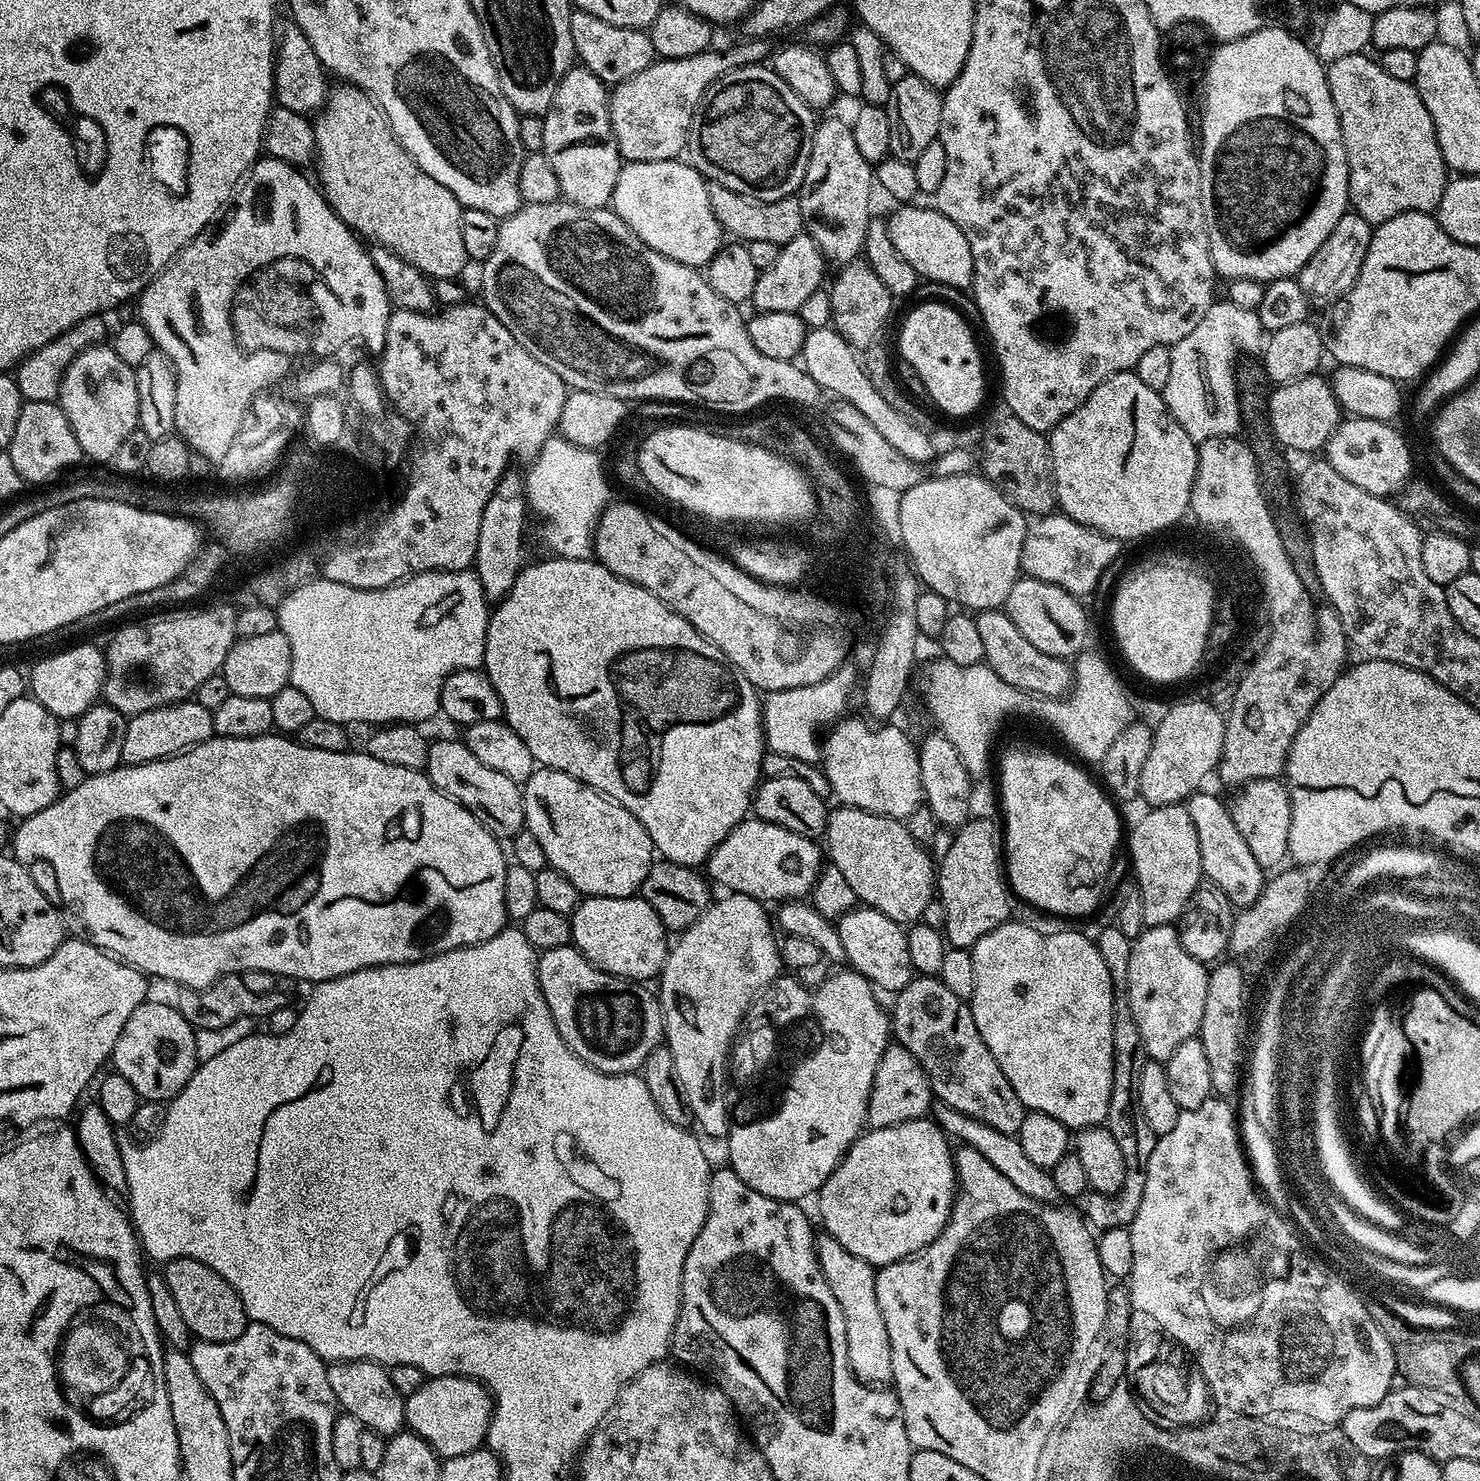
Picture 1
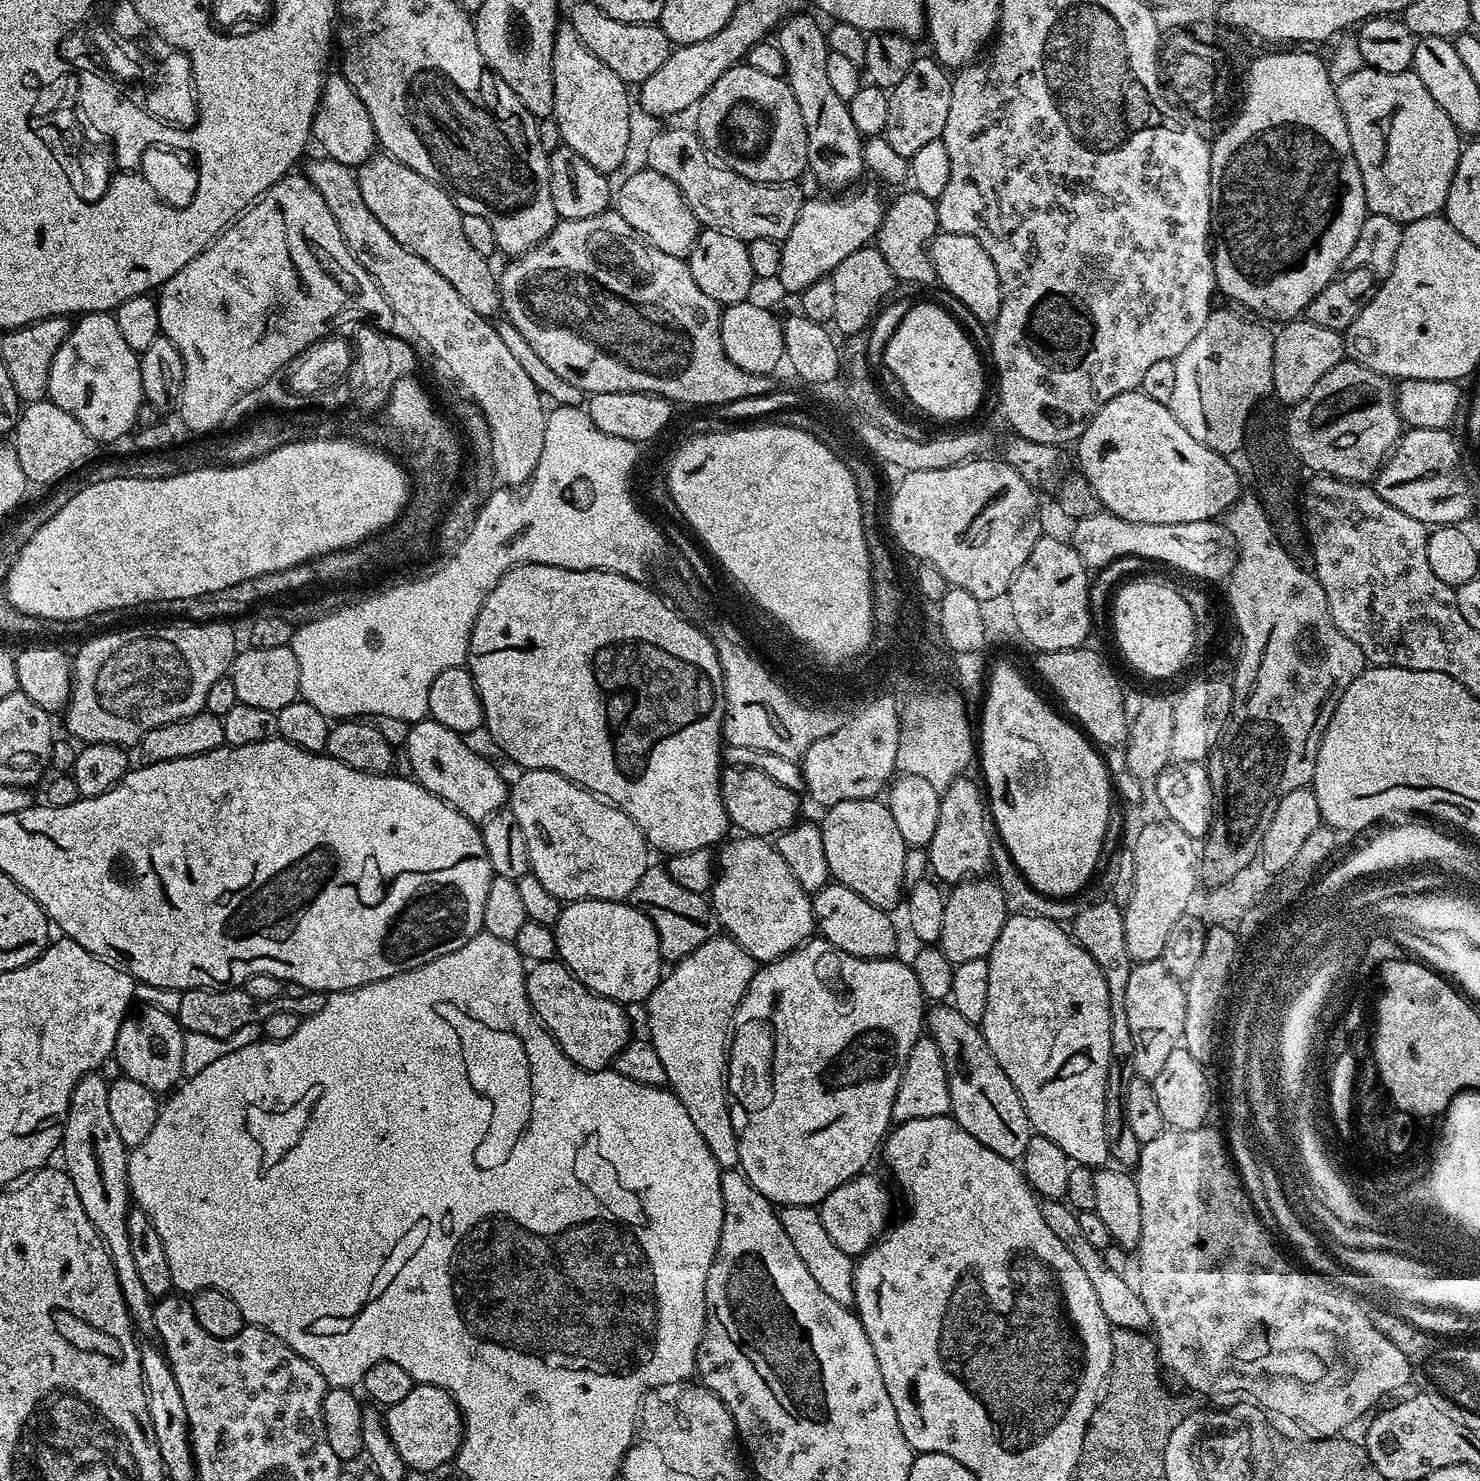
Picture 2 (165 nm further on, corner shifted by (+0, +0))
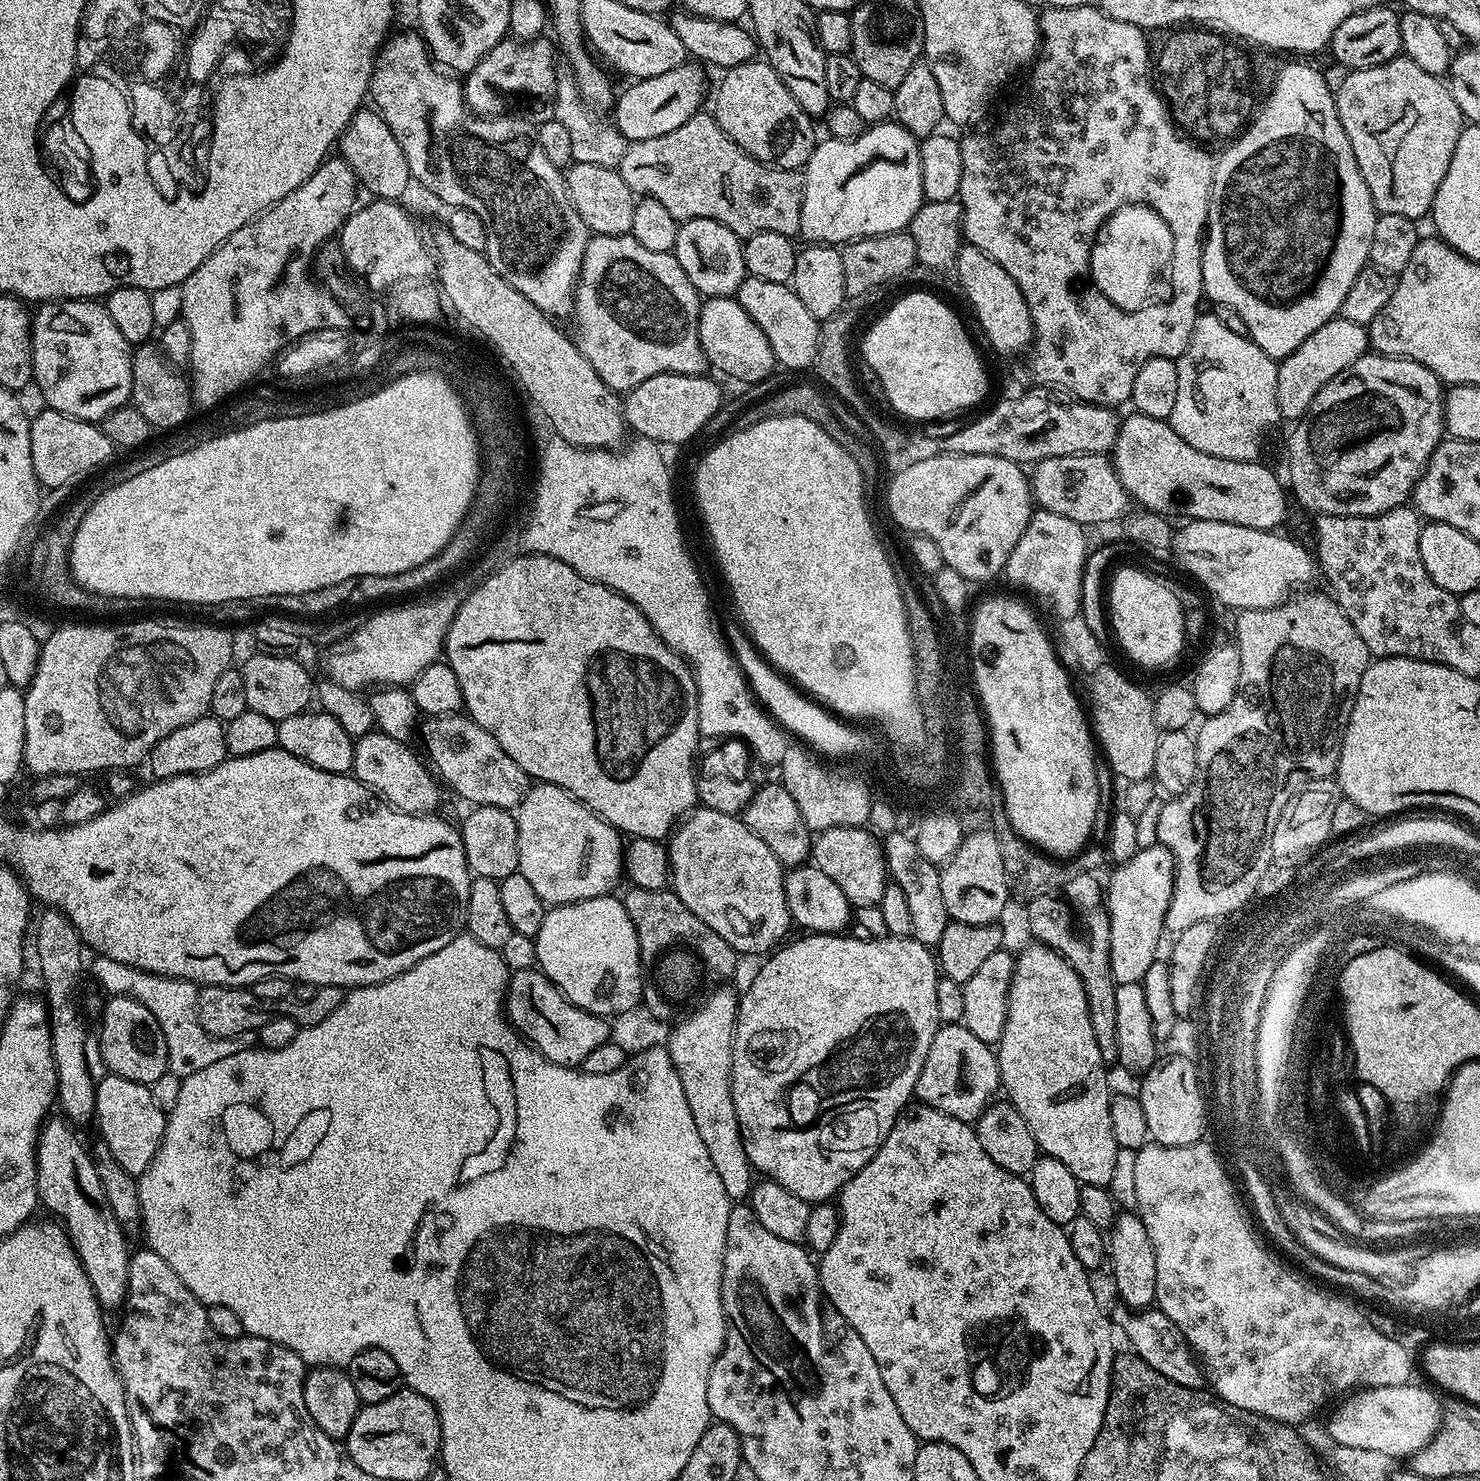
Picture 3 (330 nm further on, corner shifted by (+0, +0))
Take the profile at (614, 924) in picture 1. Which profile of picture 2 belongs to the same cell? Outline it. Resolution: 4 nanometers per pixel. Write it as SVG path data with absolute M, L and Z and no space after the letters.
M574 900L560 909L554 931L556 933L556 954L564 965L575 972L578 982L582 982L594 994L615 1000L618 1004L643 1005L648 995L660 985L662 961L660 939L646 914L639 912L630 902L619 900Z

